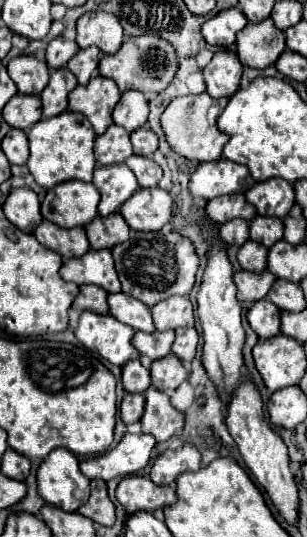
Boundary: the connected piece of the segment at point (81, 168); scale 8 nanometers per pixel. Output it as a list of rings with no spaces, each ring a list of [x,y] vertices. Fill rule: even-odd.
[[[64,111],[56,117],[50,119],[40,119],[32,131],[28,133],[28,141],[30,141],[30,159],[28,159],[28,169],[34,175],[36,183],[44,189],[52,189],[58,183],[64,181],[92,181],[92,171],[96,165],[94,153],[92,153],[92,143],[96,139],[96,133],[90,125],[90,121],[86,121],[86,117],[82,117],[82,113],[74,113],[74,111]]]

